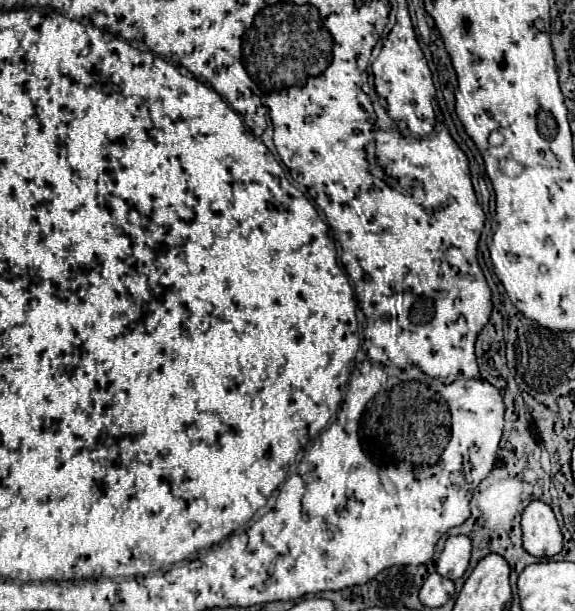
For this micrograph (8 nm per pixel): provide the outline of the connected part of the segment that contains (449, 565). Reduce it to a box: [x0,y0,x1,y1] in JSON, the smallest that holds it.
[437,536,471,580]

